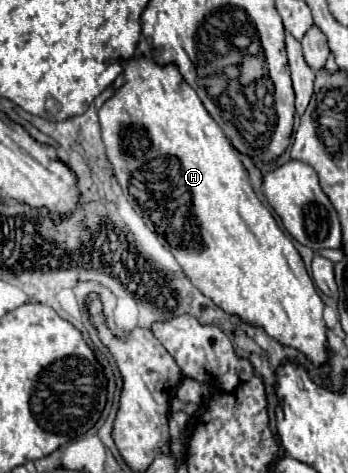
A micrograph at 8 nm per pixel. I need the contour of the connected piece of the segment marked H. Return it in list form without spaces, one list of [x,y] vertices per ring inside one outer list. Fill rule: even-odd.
[[[139,58],[123,62],[123,68],[127,82],[101,106],[99,122],[113,174],[133,210],[165,242],[203,296],[209,296],[209,300],[241,322],[257,324],[257,328],[279,344],[297,348],[313,368],[329,364],[327,326],[323,322],[325,304],[299,252],[277,226],[273,214],[255,196],[241,154],[225,138],[177,66],[159,66],[149,58]]]

